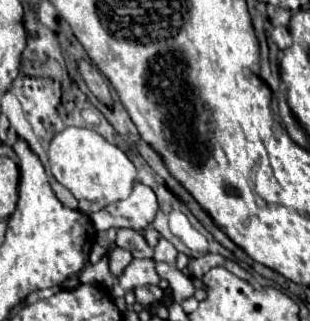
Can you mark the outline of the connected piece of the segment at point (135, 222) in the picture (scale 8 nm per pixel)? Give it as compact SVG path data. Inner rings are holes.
M135 184L129 198L109 204L107 208L91 214L91 222L97 230L131 228L145 230L157 214L157 198L149 186Z

